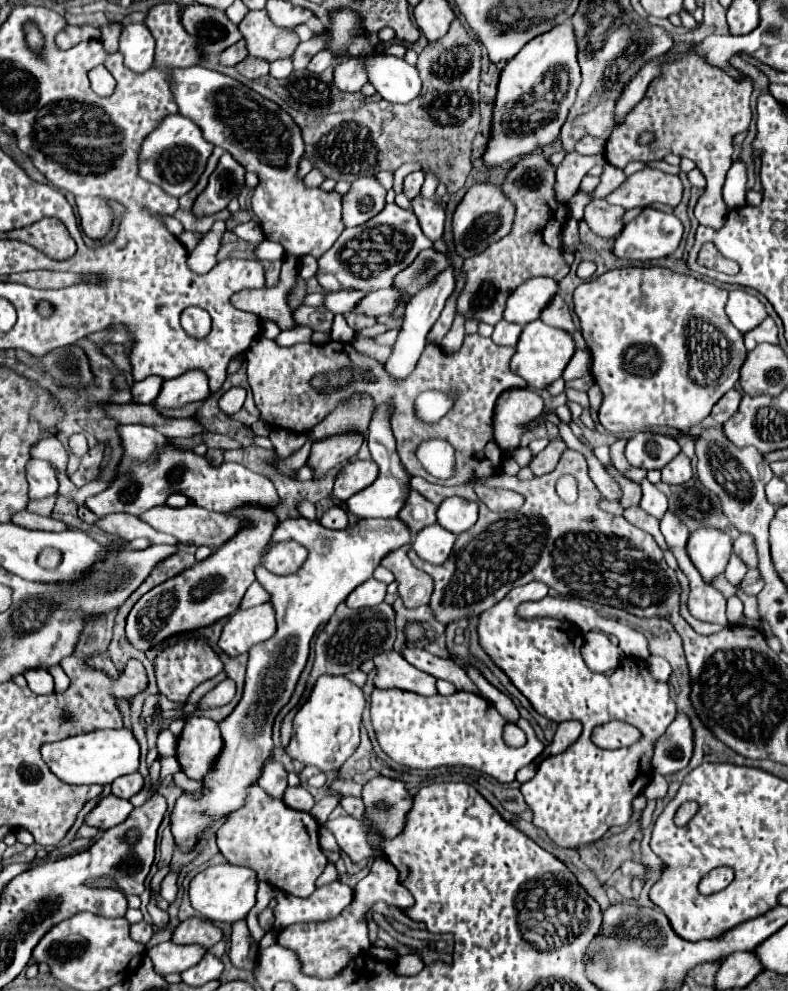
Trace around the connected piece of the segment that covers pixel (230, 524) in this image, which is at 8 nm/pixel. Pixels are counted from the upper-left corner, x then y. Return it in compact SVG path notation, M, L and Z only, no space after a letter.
M188 503L186 507L170 507L170 505L158 505L152 507L150 511L142 513L138 519L142 519L144 523L148 523L150 527L154 527L156 531L162 533L170 533L174 535L180 543L186 545L208 545L210 549L220 547L222 543L226 543L242 525L242 519L224 515L224 513L214 513L214 511L206 511L194 503Z

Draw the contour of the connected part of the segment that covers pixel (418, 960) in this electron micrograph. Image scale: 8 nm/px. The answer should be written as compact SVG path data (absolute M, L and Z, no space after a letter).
M404 955L396 959L396 971L402 975L418 975L424 969L424 961L420 955Z

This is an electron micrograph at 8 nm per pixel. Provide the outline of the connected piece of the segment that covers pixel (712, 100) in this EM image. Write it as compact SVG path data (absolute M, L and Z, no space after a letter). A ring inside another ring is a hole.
M680 41L670 49L670 55L680 55L680 59L664 65L662 75L648 85L644 99L628 113L626 121L612 131L606 143L606 159L618 169L632 161L656 161L666 153L692 159L708 181L706 193L694 209L696 219L704 226L720 229L729 212L720 191L726 171L732 165L732 137L748 129L748 95L754 83L748 75L744 75L744 81L736 81L726 75L724 69L710 67L706 59L694 55L694 47L698 47L698 43ZM642 133L652 133L654 141L640 145Z

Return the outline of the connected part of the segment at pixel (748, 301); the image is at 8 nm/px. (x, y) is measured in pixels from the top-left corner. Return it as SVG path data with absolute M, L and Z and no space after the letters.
M736 289L736 291L730 291L728 303L726 303L726 315L730 317L732 325L738 331L748 333L750 329L754 329L764 321L766 307L758 297L746 293L744 289Z

